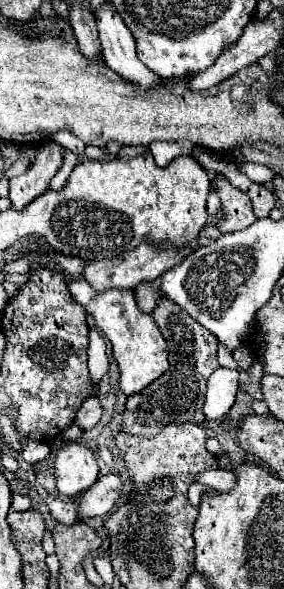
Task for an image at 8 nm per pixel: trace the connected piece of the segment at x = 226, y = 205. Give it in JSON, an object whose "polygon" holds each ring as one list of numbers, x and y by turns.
{"polygon":[[215,178,211,182,217,188,217,194,221,198,221,212,223,212,223,220,217,224,219,232,235,232,235,230,243,230,247,226,251,226,257,218,253,214,253,206,251,200,245,192,241,192,239,188,231,186,225,178]]}

